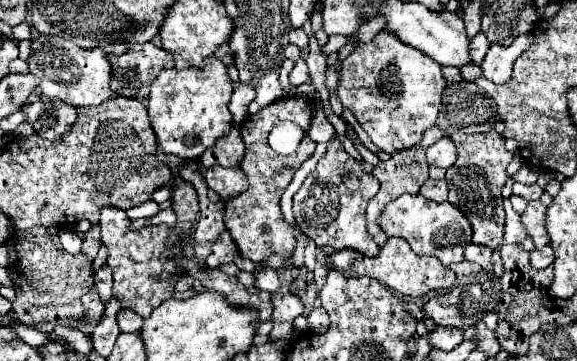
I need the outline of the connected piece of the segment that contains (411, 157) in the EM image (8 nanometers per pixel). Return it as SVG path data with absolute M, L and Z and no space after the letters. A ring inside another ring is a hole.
M433 126L433 128L429 128L427 132L425 132L425 136L421 138L421 144L417 144L417 148L407 148L405 152L397 152L397 154L391 154L391 158L389 160L383 160L383 162L379 162L377 166L373 166L373 176L379 180L379 184L381 184L381 188L379 188L379 192L369 200L369 204L367 204L367 230L369 230L369 234L373 236L373 240L379 244L379 248L383 248L383 244L389 240L389 236L385 236L385 232L383 230L379 230L379 224L377 224L377 220L379 220L379 216L381 216L381 212L383 212L383 208L387 206L387 202L391 202L391 200L395 200L397 196L401 196L401 194L419 194L419 188L423 186L423 182L429 178L429 174L427 174L427 162L425 162L425 148L427 146L431 146L433 142L437 142L439 138L443 138L445 134L443 134L443 130L441 128L437 128L437 126Z

